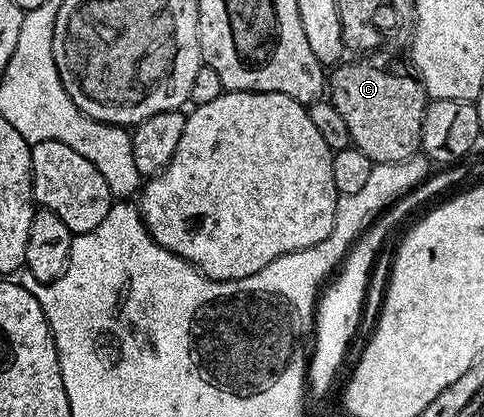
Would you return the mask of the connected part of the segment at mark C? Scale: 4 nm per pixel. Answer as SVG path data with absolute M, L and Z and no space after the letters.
M363 55L355 59L359 61L348 60L340 64L332 72L336 73L329 77L329 99L345 121L345 127L349 127L352 146L360 149L371 162L408 161L420 152L421 123L425 119L429 100L427 90L414 72L406 73L393 58L379 56L383 55Z

